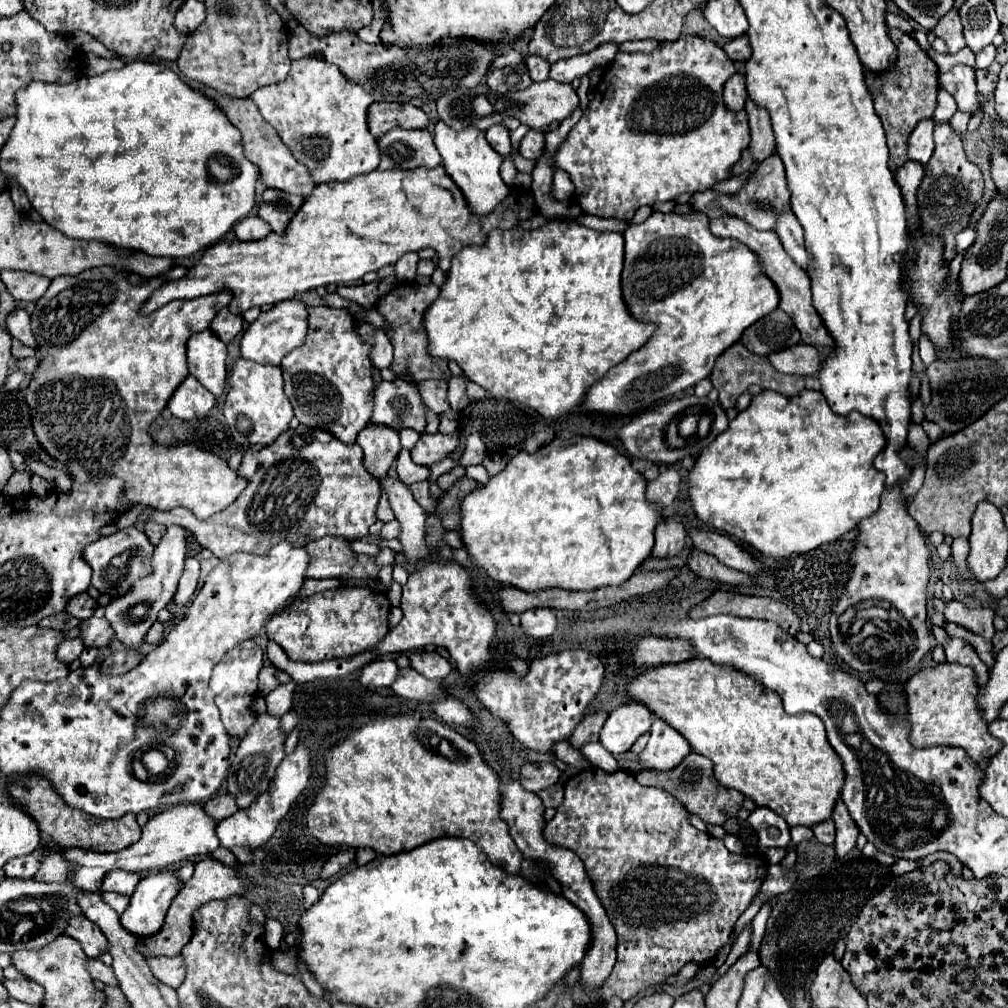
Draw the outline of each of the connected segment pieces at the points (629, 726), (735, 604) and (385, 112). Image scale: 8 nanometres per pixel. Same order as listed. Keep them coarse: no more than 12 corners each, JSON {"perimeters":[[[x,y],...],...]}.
{"perimeters":[[[639,702],[609,714],[599,742],[623,754],[649,732],[651,710]],[[717,590],[689,610],[771,620],[791,636],[799,616],[771,598]],[[373,102],[367,126],[375,138],[401,126],[427,128],[421,108]]]}

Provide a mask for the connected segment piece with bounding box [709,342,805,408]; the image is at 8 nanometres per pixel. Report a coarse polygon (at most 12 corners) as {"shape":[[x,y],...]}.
{"shape":[[735,342],[709,378],[731,408],[751,384],[793,396],[803,376],[773,370],[765,356]]}

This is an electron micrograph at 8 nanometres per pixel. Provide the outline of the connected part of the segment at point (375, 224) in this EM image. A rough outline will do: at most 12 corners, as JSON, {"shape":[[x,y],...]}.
{"shape":[[373,170],[305,196],[283,234],[223,240],[139,314],[229,290],[229,310],[347,284],[533,216],[487,216],[433,170]]}

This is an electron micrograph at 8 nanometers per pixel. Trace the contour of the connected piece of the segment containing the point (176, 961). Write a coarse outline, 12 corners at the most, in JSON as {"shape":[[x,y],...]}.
{"shape":[[153,956],[147,964],[153,976],[171,988],[185,978],[181,956]]}

